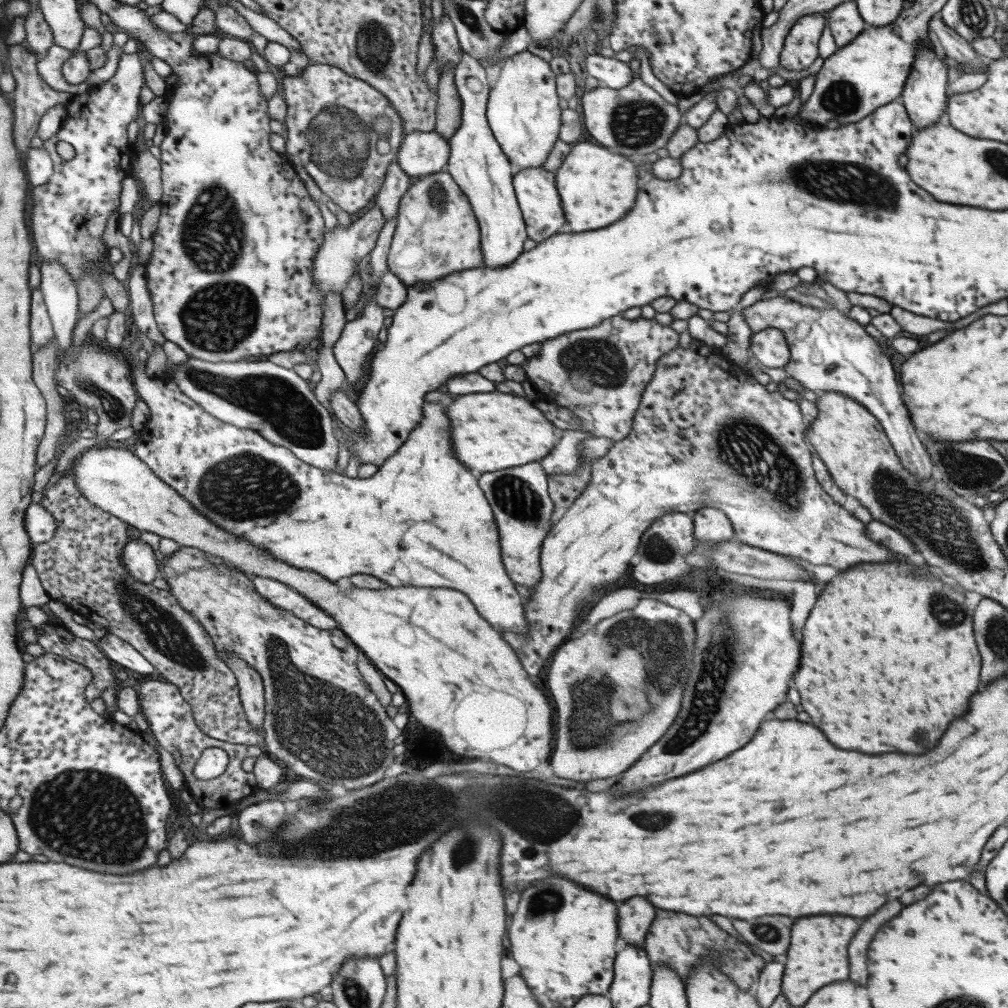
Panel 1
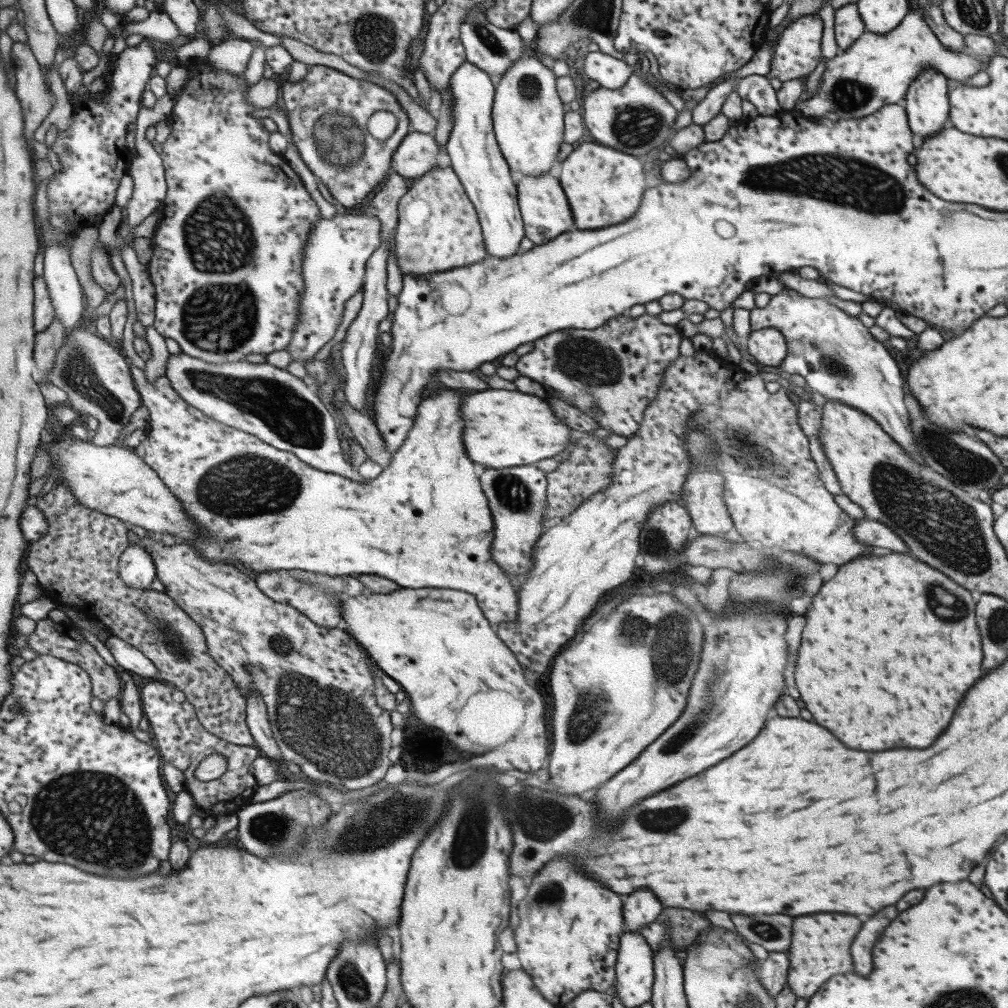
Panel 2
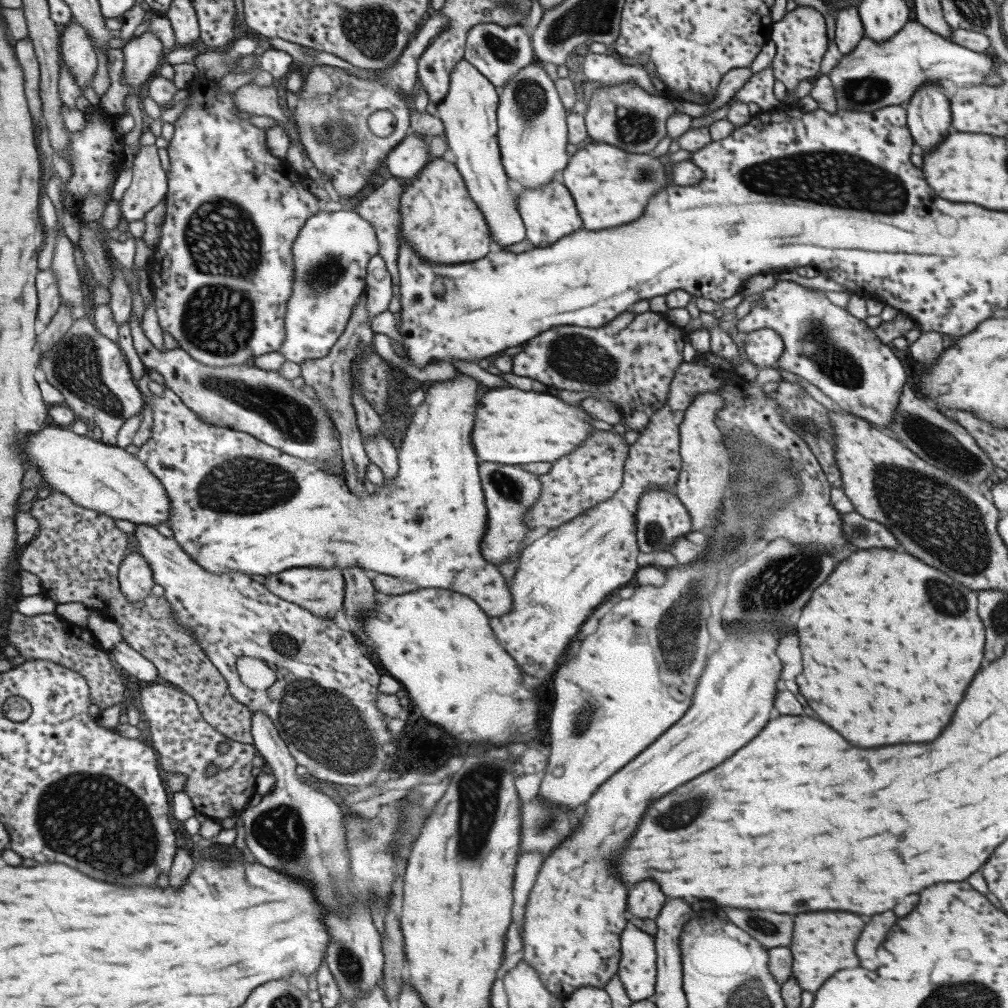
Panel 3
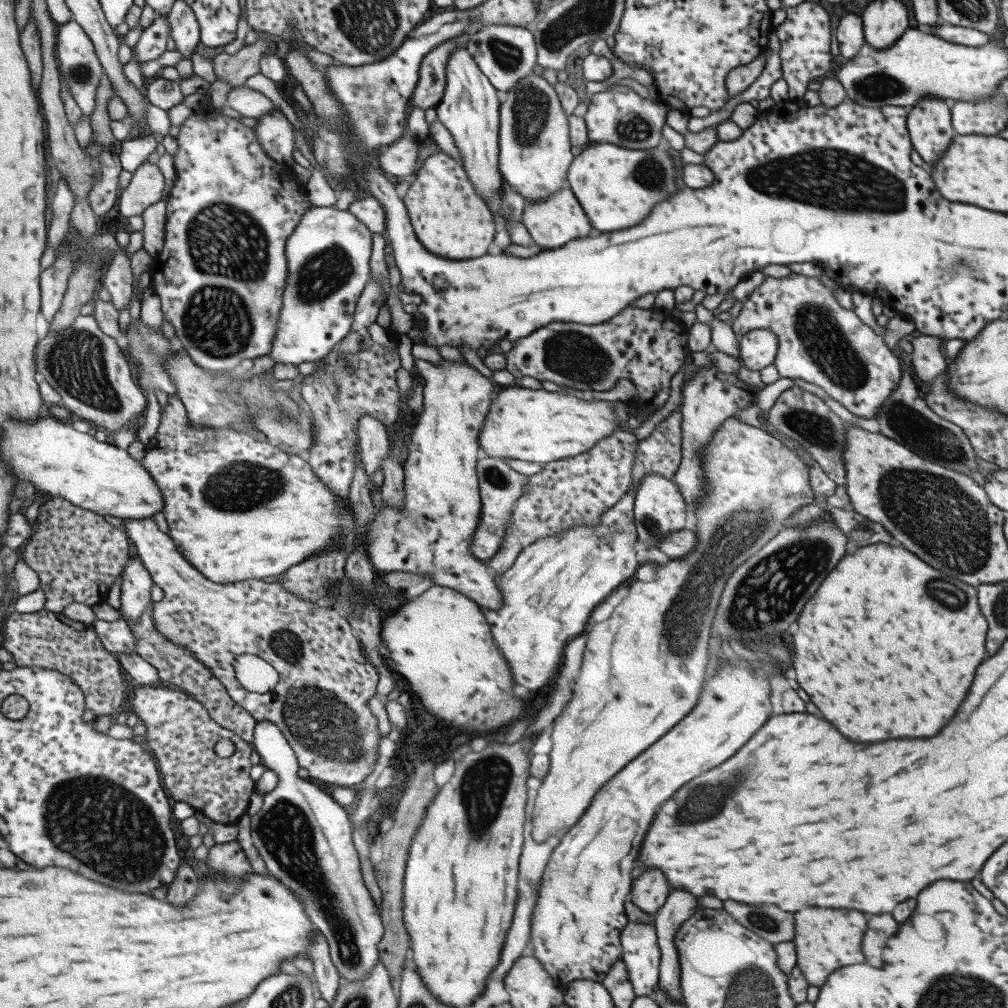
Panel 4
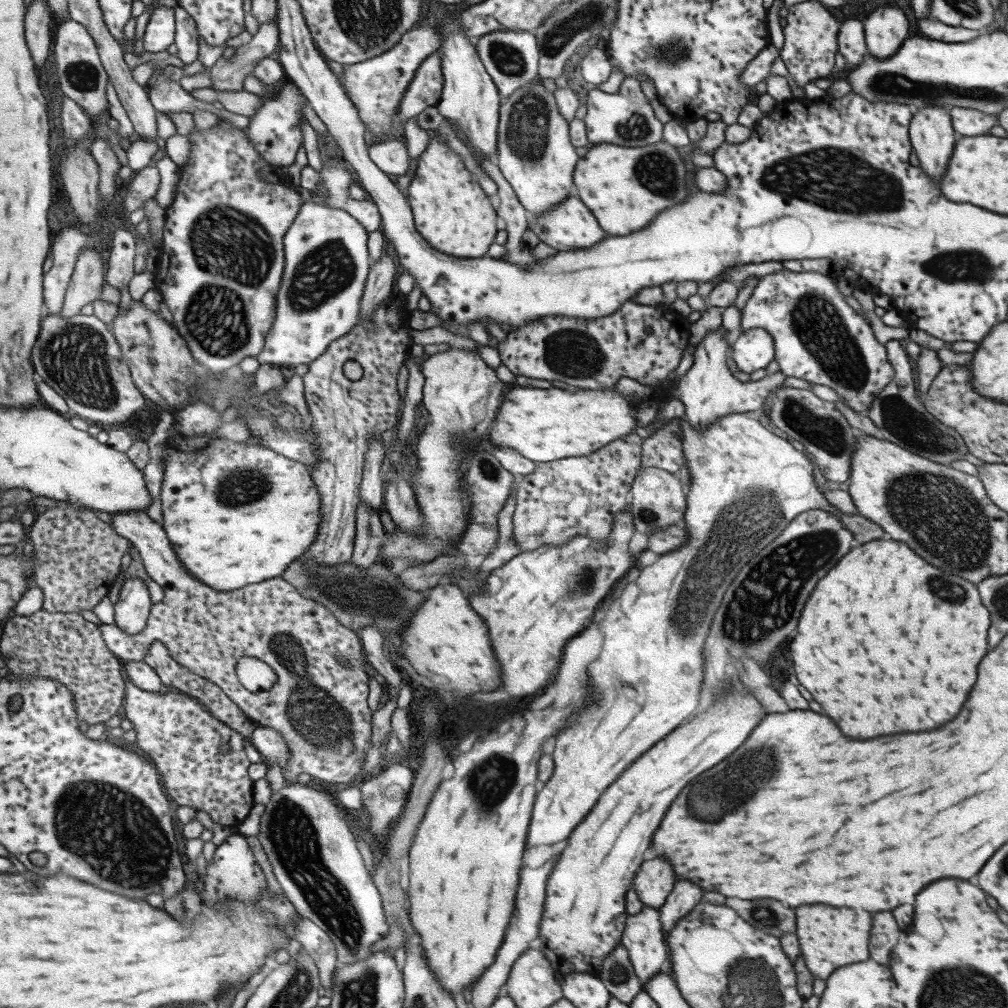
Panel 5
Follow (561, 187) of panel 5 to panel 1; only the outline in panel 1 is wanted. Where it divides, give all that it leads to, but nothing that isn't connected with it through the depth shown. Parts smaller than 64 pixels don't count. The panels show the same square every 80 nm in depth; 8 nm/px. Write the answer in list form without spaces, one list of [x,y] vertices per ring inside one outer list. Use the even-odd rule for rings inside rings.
[[[529,51],[505,57],[490,92],[487,116],[494,139],[510,158],[511,165],[516,164],[520,169],[542,167],[558,139],[562,110],[557,98],[555,78],[547,62]]]

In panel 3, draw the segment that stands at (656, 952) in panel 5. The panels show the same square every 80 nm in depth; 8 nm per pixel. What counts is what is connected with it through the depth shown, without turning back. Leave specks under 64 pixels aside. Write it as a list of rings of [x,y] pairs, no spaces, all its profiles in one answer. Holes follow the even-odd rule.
[[[627,924],[620,932],[619,980],[631,1002],[651,999],[656,979],[654,937]]]

